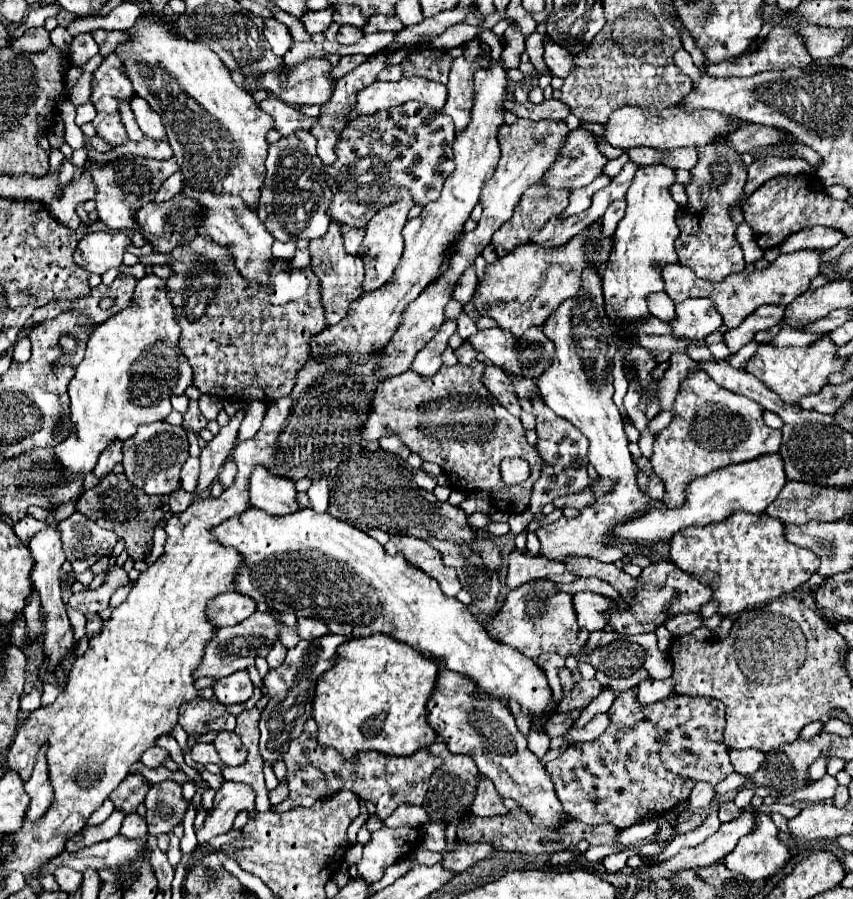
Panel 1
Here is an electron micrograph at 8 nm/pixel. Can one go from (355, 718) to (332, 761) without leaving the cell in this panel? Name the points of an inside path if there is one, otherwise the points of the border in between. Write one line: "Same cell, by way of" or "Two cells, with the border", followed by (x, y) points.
Two cells, with the border (317, 732), (317, 741), (322, 746), (336, 749), (340, 754), (344, 755), (346, 760), (356, 761), (357, 755), (369, 752)

